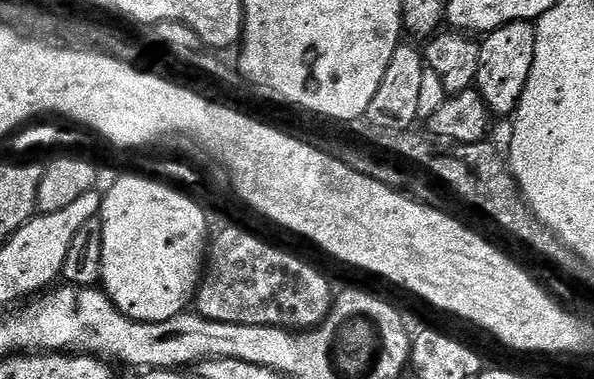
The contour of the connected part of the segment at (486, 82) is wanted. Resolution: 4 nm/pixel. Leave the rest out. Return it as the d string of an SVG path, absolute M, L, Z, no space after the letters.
M513 21L501 29L490 32L479 43L479 48L481 49L481 65L477 65L475 87L479 91L492 116L514 116L517 105L521 101L521 93L525 93L525 81L529 81L529 69L533 69L533 57L537 53L535 23L531 21Z

